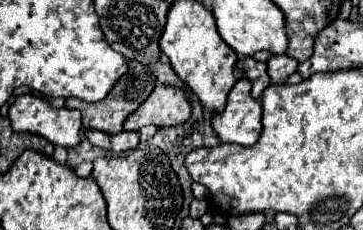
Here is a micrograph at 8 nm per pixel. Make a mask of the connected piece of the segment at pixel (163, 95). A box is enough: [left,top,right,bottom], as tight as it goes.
[124,84,190,130]

